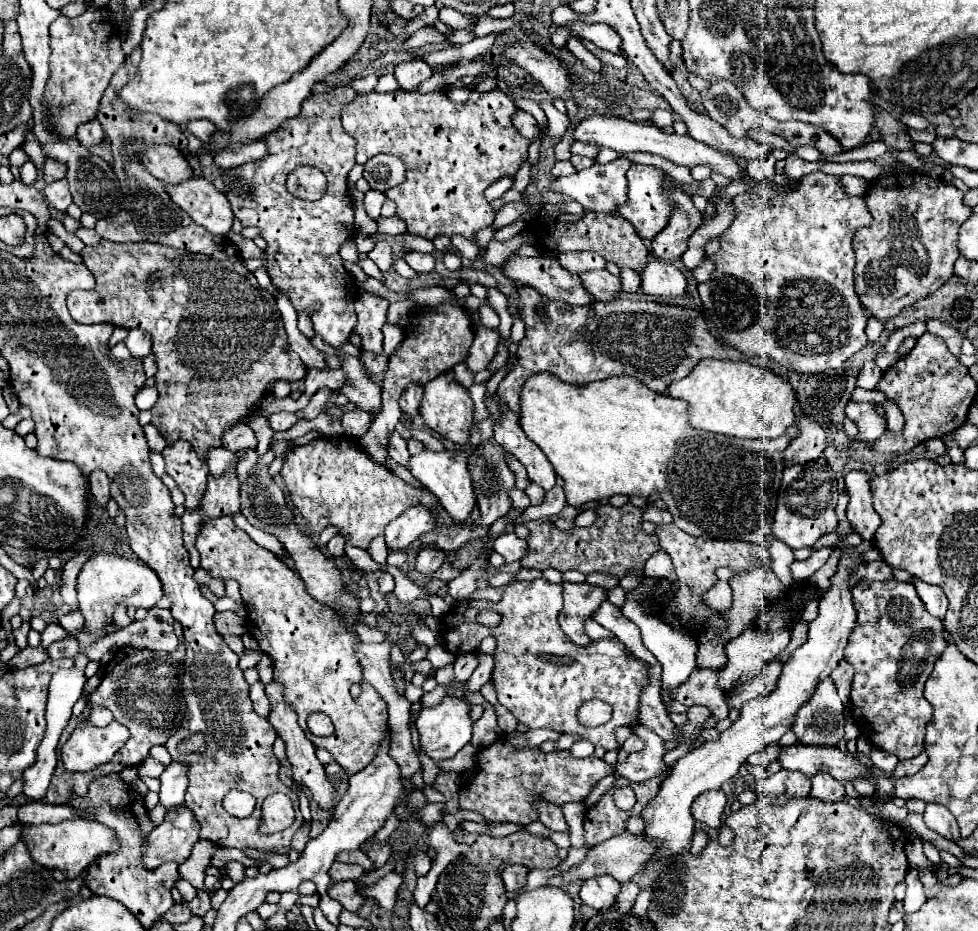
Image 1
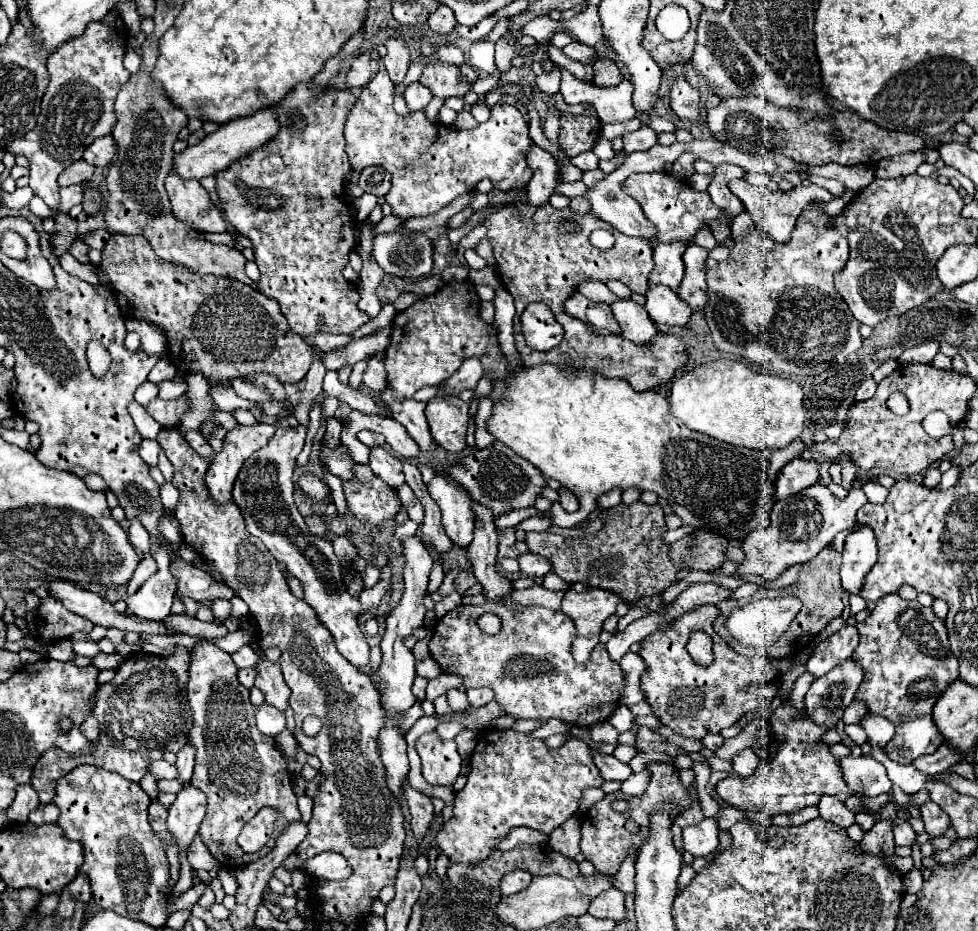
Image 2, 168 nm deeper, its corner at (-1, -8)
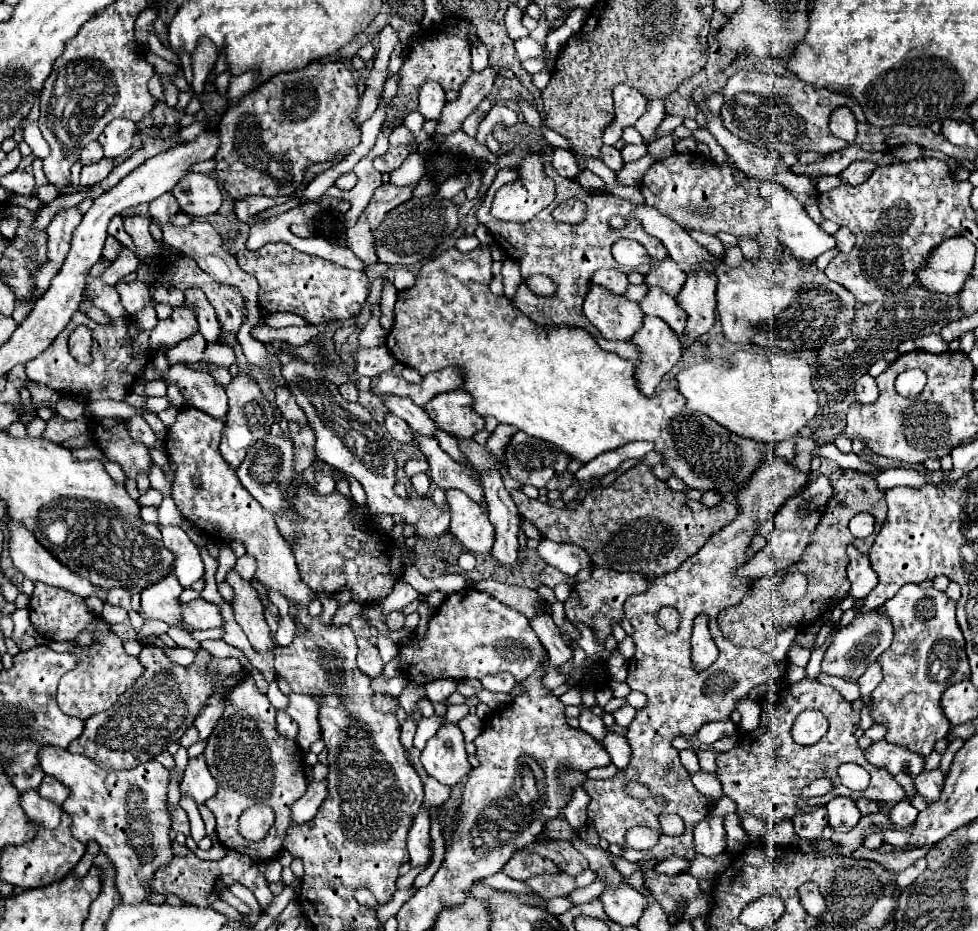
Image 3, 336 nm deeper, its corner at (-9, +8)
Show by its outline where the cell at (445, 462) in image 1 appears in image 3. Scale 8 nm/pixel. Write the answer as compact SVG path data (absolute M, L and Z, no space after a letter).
M457 488L447 490L447 502L451 508L449 530L457 536L457 540L475 554L489 554L493 548L495 532L489 524L487 512Z

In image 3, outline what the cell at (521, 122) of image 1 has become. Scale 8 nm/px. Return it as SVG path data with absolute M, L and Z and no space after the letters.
M553 148L551 150L551 164L555 168L555 172L563 178L577 178L579 174L579 166L575 162L575 156L569 150L563 148Z

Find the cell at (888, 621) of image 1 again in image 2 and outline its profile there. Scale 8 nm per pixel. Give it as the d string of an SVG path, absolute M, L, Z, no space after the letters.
M887 594L875 604L869 618L857 624L857 630L861 640L853 658L861 664L865 678L855 698L863 700L869 712L895 724L895 736L885 752L899 764L933 754L945 738L935 726L931 710L947 686L959 678L959 664L949 648L945 622L917 600L907 602L899 594Z

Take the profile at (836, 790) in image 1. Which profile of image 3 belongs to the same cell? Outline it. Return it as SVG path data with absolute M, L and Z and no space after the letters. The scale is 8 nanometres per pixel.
M835 796L829 804L829 826L837 832L849 832L861 818L861 812L855 804L855 800L849 800L849 796Z

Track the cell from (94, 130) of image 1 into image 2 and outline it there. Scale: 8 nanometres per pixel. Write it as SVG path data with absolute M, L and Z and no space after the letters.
M103 136L103 138L97 138L83 154L83 160L97 166L97 168L105 168L113 162L115 158L115 152L117 152L117 144L113 144L113 138L111 136Z

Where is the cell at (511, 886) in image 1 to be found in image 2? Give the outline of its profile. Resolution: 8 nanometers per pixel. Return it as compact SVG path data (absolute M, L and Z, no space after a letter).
M513 870L501 878L501 896L511 896L525 890L531 884L533 876L525 870Z

